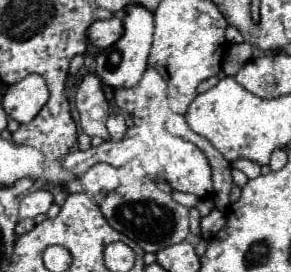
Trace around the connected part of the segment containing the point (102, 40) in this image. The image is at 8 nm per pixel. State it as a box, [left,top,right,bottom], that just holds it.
[88,19,122,49]

